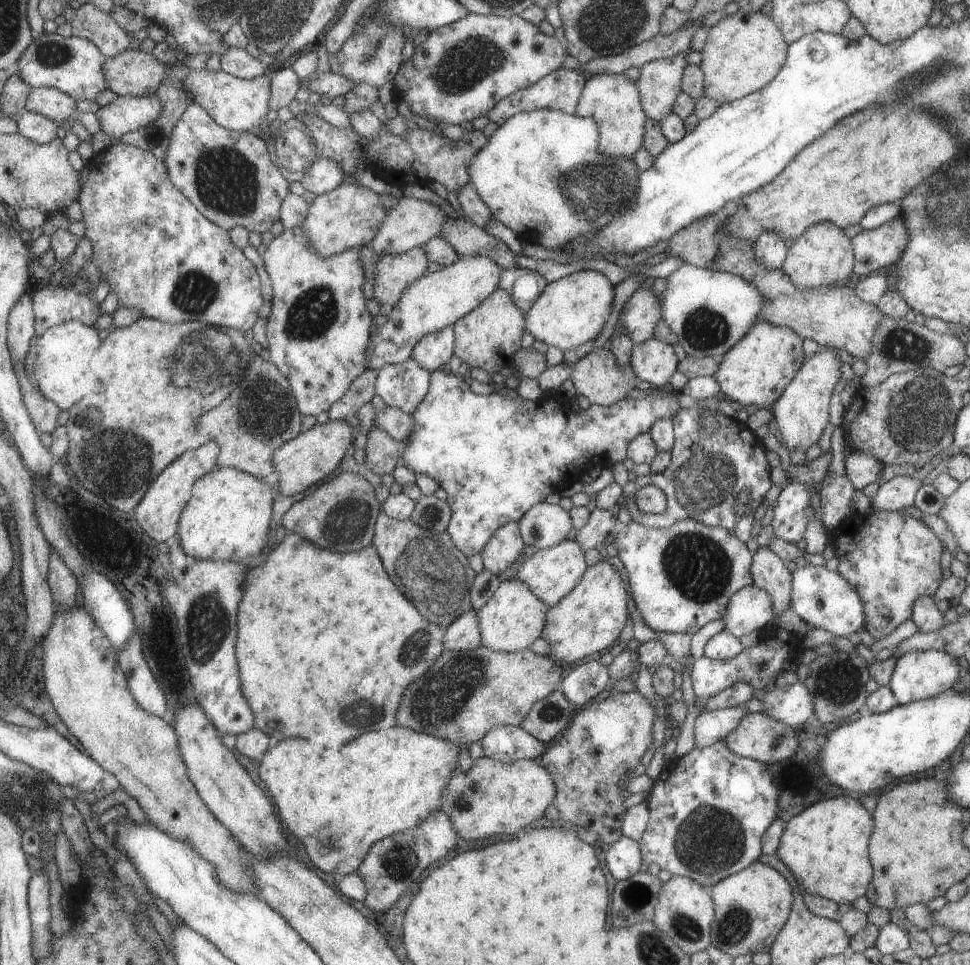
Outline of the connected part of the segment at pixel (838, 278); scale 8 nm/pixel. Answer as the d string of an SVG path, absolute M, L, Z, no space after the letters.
M825 221L814 224L793 239L784 258L783 270L794 285L805 290L847 283L852 278L855 264L851 247L852 242L835 223Z

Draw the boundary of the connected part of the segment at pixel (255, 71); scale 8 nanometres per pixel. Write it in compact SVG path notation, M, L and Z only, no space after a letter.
M229 47L219 57L220 70L240 79L255 78L267 71L265 65L249 55L245 49Z

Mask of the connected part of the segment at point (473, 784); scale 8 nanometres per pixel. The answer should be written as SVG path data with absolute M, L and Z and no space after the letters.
M489 757L472 760L472 767L464 773L459 768L445 785L440 810L452 821L458 838L483 840L495 834L517 834L521 826L529 824L556 796L552 775L535 761L521 759L501 763Z

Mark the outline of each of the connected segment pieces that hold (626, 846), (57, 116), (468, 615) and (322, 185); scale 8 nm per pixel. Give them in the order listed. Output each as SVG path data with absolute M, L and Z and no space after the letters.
M621 837L609 845L605 852L605 866L612 882L624 881L641 868L640 844L627 837Z
M35 87L29 95L26 111L31 111L62 123L71 120L77 108L76 98L53 87Z
M471 608L445 628L445 650L467 650L480 645L480 623Z
M316 158L311 166L306 168L306 172L299 182L304 189L318 195L332 191L341 184L345 176L346 174L335 161L328 158Z

